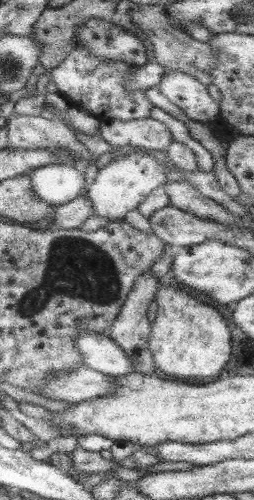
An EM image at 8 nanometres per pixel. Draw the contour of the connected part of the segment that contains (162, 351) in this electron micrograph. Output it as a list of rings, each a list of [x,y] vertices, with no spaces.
[[[163,285],[156,291],[158,309],[152,323],[149,346],[157,371],[185,378],[215,376],[231,358],[231,330],[223,315],[183,291],[181,286]]]

